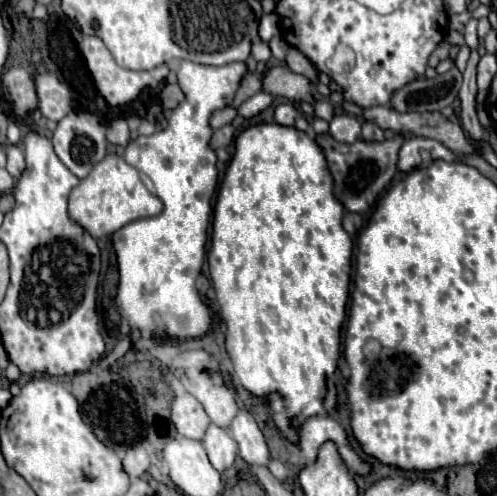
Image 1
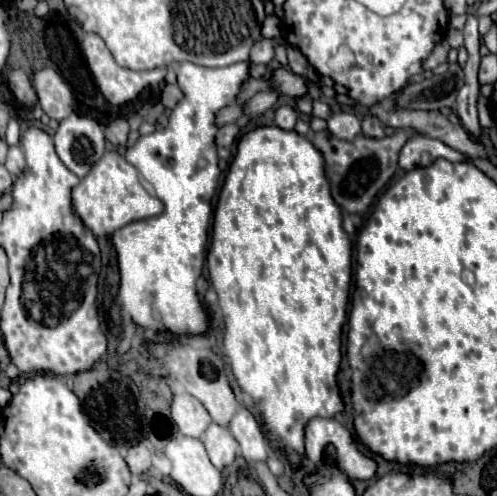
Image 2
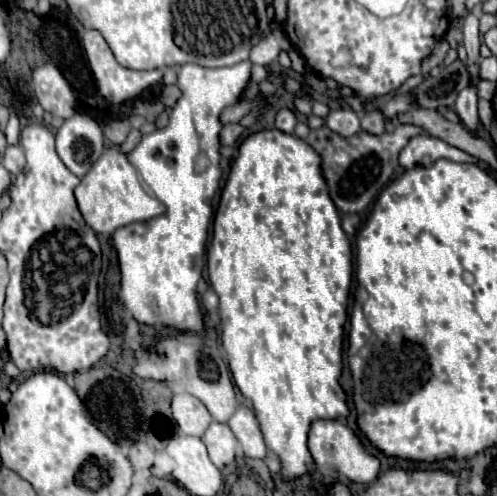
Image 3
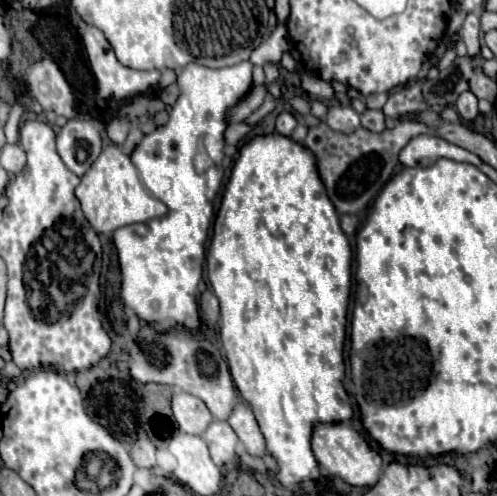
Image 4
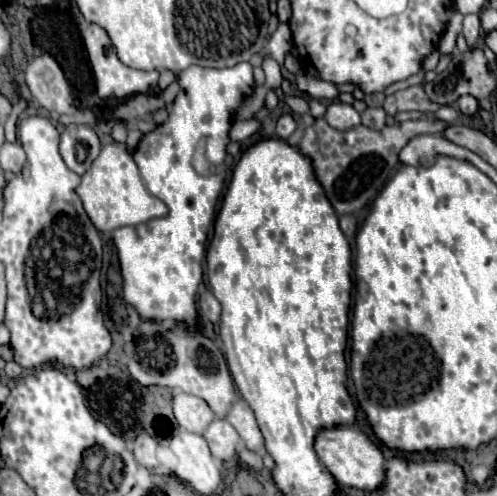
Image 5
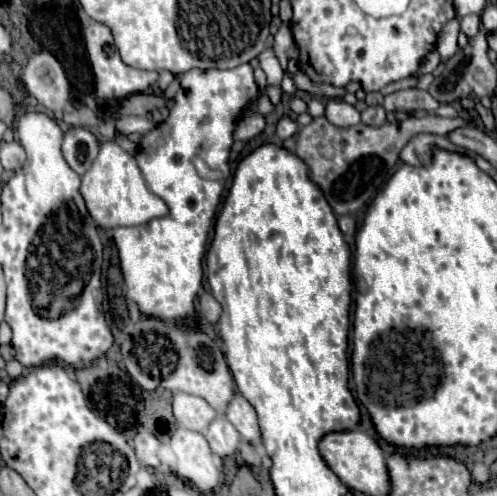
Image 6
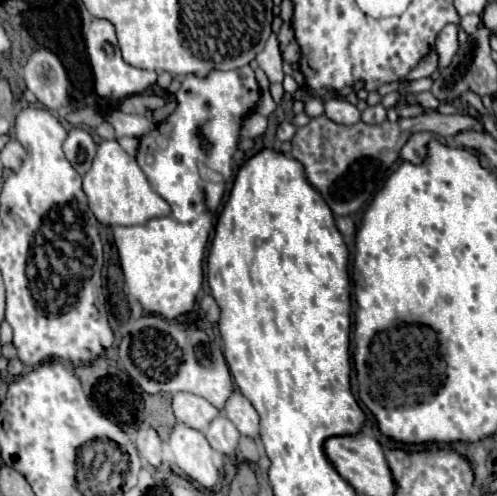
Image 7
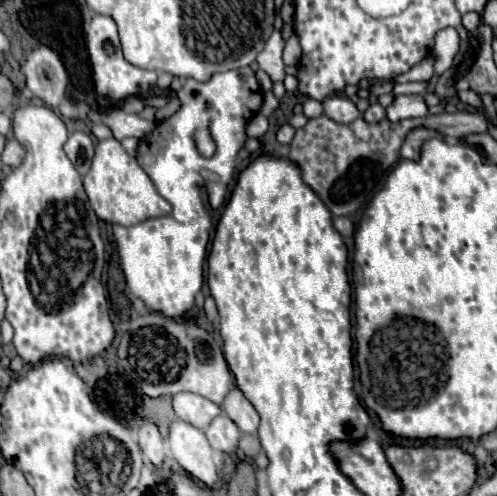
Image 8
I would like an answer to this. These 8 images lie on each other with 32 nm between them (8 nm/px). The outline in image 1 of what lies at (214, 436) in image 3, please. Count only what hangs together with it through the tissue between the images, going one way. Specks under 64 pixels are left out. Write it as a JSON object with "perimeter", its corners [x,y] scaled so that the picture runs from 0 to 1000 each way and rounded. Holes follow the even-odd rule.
{"perimeter":[[[423,855],[410,883],[406,883],[406,895],[414,903],[414,915],[427,931],[427,940],[439,952],[451,952],[455,944],[463,944],[471,935],[479,899],[475,899],[475,891],[459,867],[451,867],[435,855]]]}

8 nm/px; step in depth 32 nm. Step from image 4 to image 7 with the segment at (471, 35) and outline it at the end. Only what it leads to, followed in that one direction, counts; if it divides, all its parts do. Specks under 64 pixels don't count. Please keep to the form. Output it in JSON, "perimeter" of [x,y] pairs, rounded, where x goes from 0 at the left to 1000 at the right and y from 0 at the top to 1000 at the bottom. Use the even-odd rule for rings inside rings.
{"perimeter":[[[942,28],[942,32],[934,32],[934,36],[926,40],[926,52],[930,52],[930,60],[934,60],[942,73],[946,73],[950,65],[958,65],[962,48],[966,48],[966,32],[962,32],[962,28]]]}

